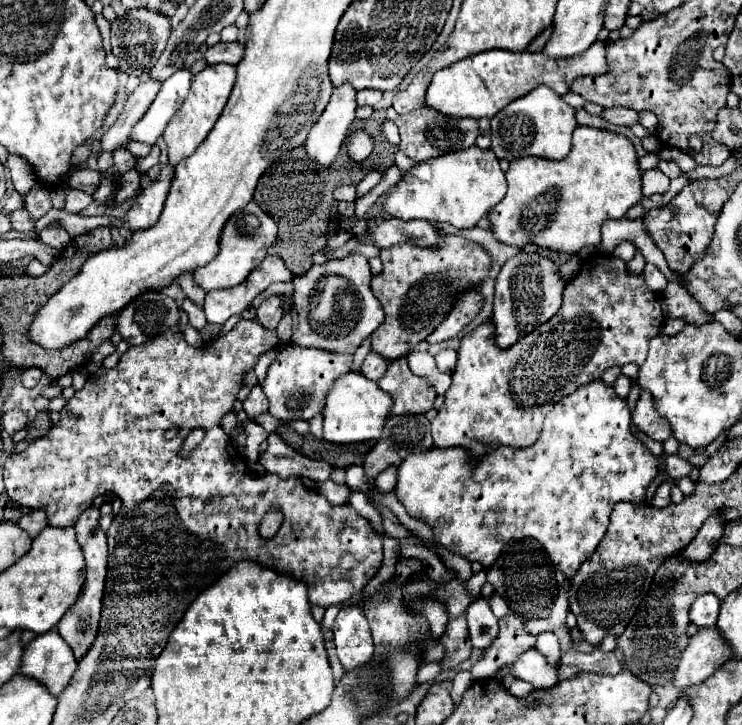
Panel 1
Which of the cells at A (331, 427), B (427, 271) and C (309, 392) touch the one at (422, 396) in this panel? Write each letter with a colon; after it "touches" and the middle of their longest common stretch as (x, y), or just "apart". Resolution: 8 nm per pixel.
A: touches (389, 394)
B: touches (397, 357)
C: apart

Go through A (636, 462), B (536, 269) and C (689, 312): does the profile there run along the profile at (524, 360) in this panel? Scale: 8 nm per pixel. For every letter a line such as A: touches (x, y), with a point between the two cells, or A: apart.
A: touches (509, 445)
B: touches (529, 331)
C: touches (662, 307)

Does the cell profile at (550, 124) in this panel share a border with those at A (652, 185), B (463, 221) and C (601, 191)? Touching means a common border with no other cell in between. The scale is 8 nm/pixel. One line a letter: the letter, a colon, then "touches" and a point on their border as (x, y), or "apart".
A: apart
B: touches (494, 154)
C: touches (548, 158)

